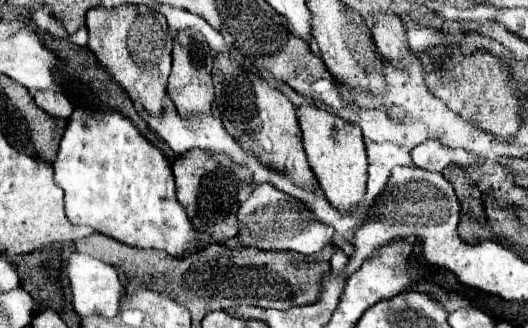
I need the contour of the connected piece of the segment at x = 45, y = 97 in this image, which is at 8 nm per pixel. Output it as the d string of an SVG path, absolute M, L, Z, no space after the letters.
M38 91L34 95L34 101L50 117L58 117L58 119L68 119L72 115L72 111L74 111L72 103L58 91Z

